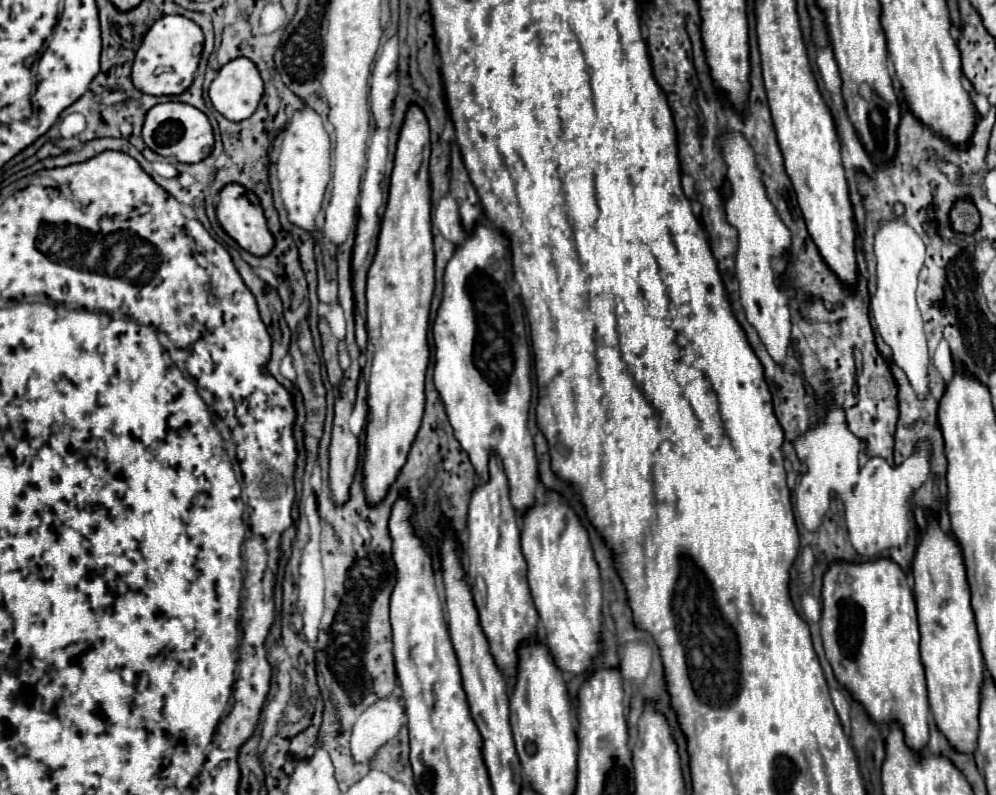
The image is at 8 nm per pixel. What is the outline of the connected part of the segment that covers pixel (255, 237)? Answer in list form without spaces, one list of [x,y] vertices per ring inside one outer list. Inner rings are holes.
[[[228,184],[222,188],[220,192],[220,202],[216,206],[216,216],[218,222],[222,224],[222,228],[250,254],[256,256],[266,256],[272,248],[274,248],[274,236],[270,234],[268,226],[266,226],[266,216],[264,210],[260,206],[260,200],[254,192],[246,190],[240,184]]]

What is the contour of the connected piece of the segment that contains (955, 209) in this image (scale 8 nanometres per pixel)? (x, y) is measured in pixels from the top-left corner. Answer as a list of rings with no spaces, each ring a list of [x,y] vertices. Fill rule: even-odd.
[[[956,200],[950,208],[950,228],[960,234],[974,234],[980,226],[980,212],[976,204],[968,200]]]

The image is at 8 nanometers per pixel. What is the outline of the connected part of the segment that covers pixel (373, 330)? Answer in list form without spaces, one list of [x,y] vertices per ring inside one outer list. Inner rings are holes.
[[[410,106],[404,126],[400,130],[400,140],[396,148],[390,196],[382,220],[382,230],[378,238],[378,250],[374,262],[368,270],[368,350],[364,364],[364,380],[368,390],[368,424],[366,424],[366,450],[362,466],[362,482],[366,502],[376,506],[386,498],[390,486],[396,482],[410,446],[418,434],[422,412],[424,412],[424,376],[428,368],[430,348],[428,348],[428,316],[430,300],[434,294],[434,246],[432,246],[432,224],[430,224],[430,182],[428,182],[428,158],[430,158],[430,130],[424,112],[418,106]]]

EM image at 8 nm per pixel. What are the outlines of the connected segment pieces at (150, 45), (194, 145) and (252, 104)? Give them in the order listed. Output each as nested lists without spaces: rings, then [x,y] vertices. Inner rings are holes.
[[[178,14],[162,16],[146,32],[142,46],[136,52],[134,68],[132,68],[134,86],[140,92],[152,94],[152,96],[178,96],[178,94],[182,94],[184,90],[190,88],[190,84],[194,80],[194,72],[198,70],[202,46],[204,46],[204,34],[202,34],[198,24],[194,24],[192,20],[178,16]],[[158,66],[172,66],[174,72],[164,72],[160,76],[154,76],[154,70]]]
[[[164,102],[150,108],[150,112],[146,114],[142,136],[146,146],[156,154],[166,158],[174,156],[178,158],[178,162],[186,162],[186,164],[204,160],[206,156],[210,156],[214,148],[214,134],[212,134],[212,124],[208,116],[184,102]]]
[[[234,58],[224,64],[210,84],[210,100],[214,108],[230,122],[242,122],[254,114],[264,84],[258,68],[250,58]]]

